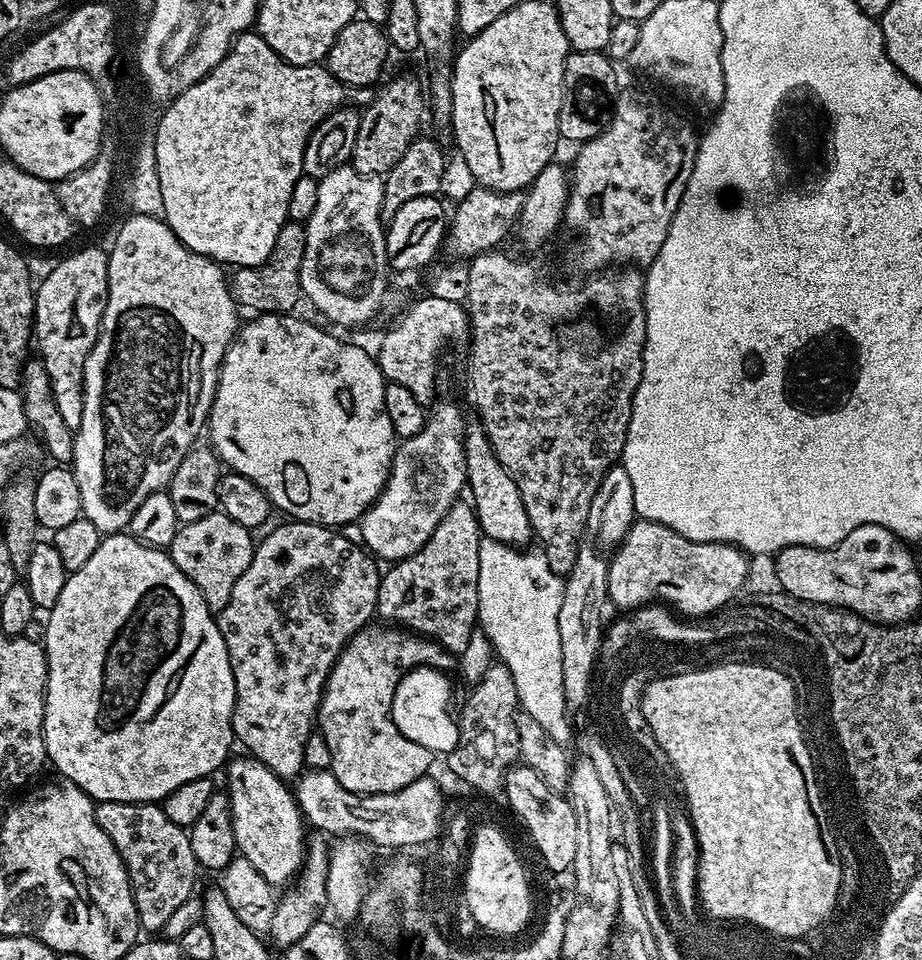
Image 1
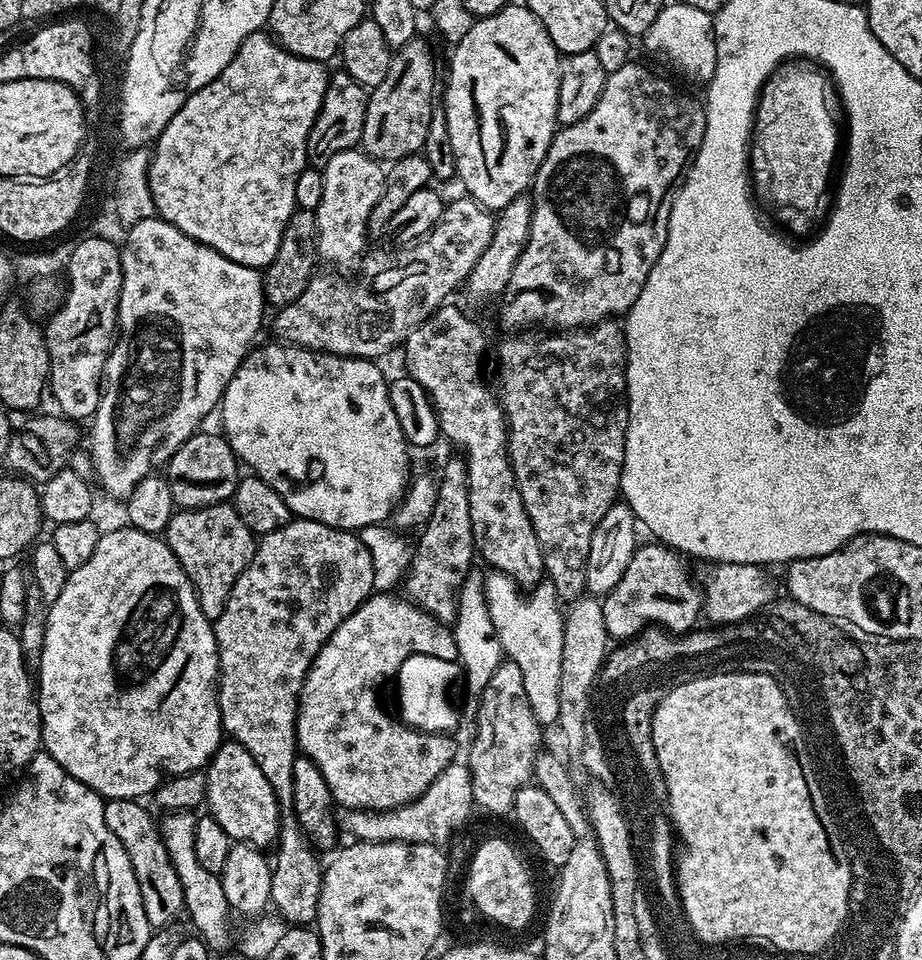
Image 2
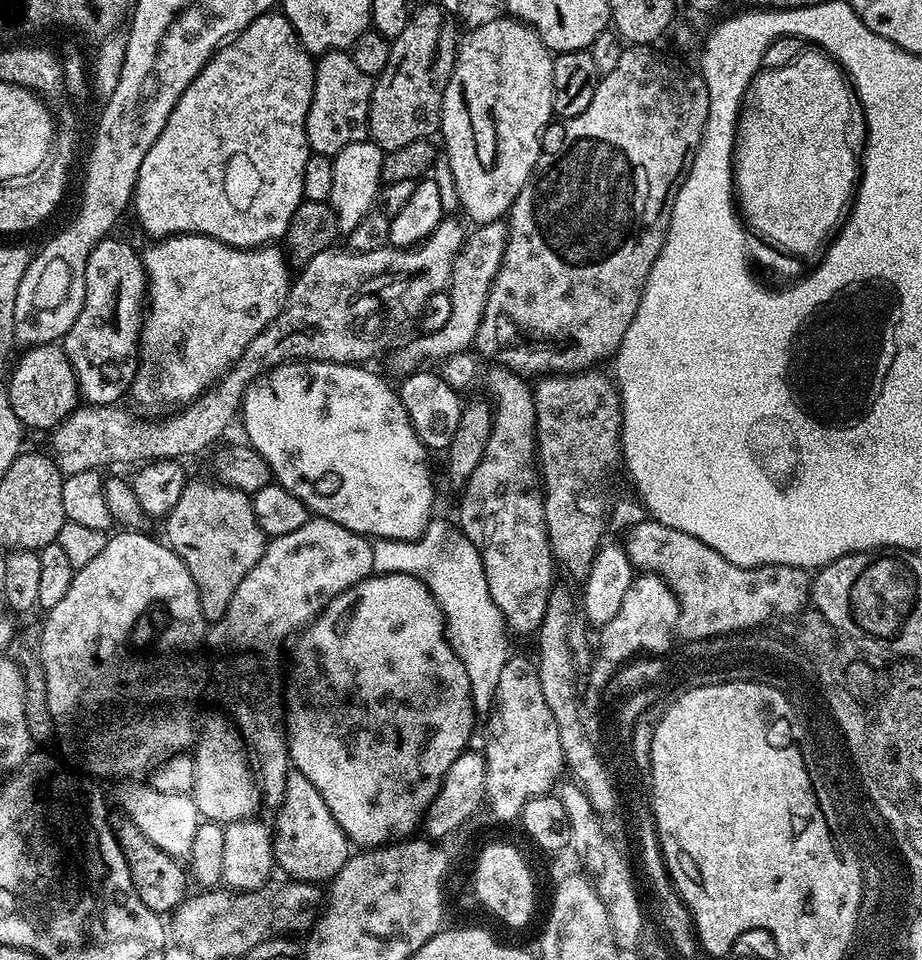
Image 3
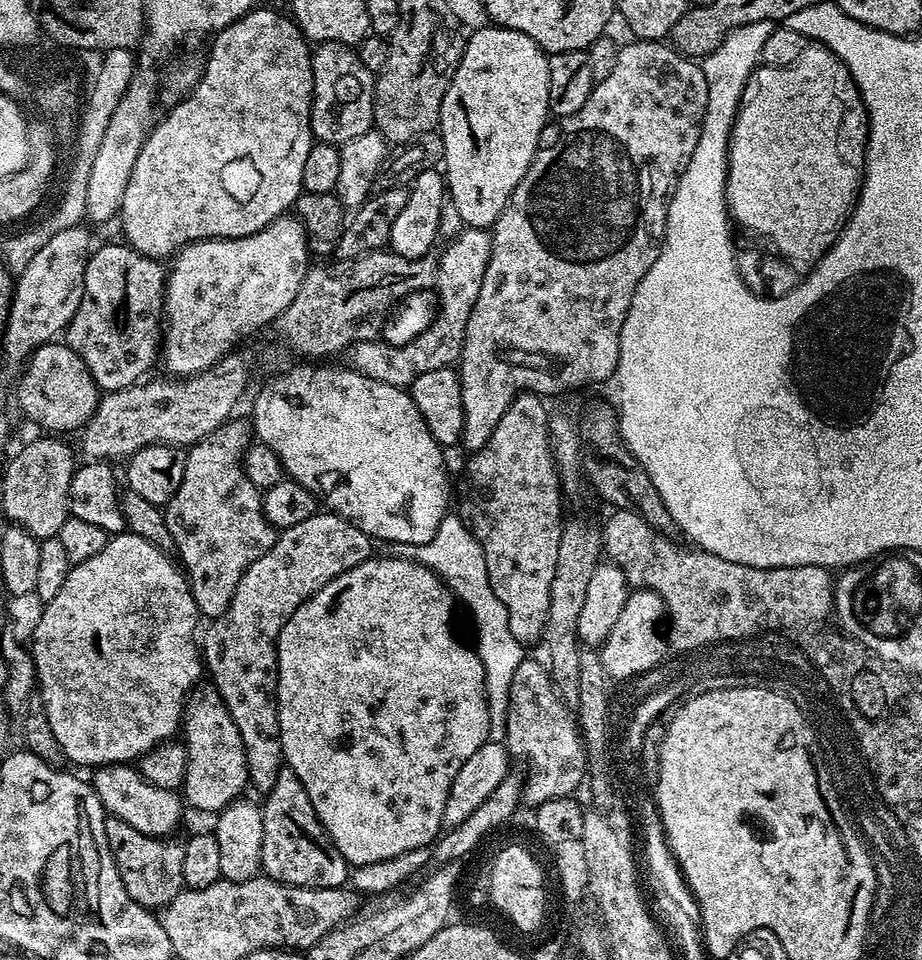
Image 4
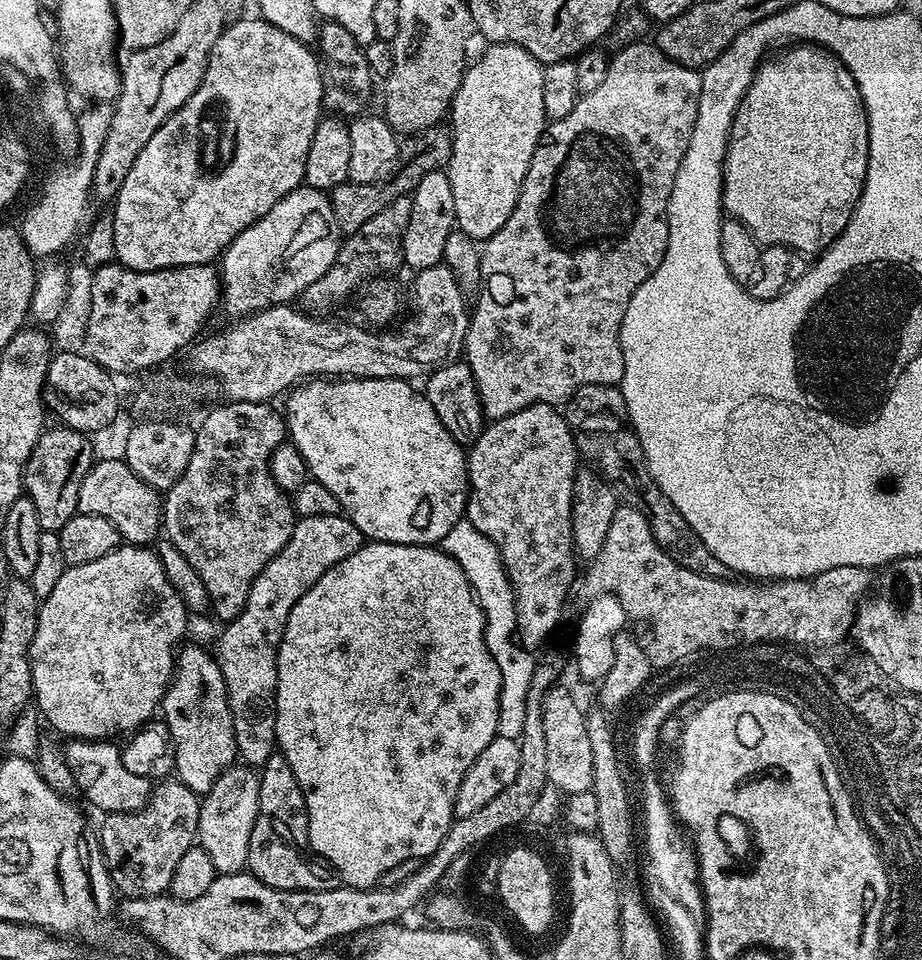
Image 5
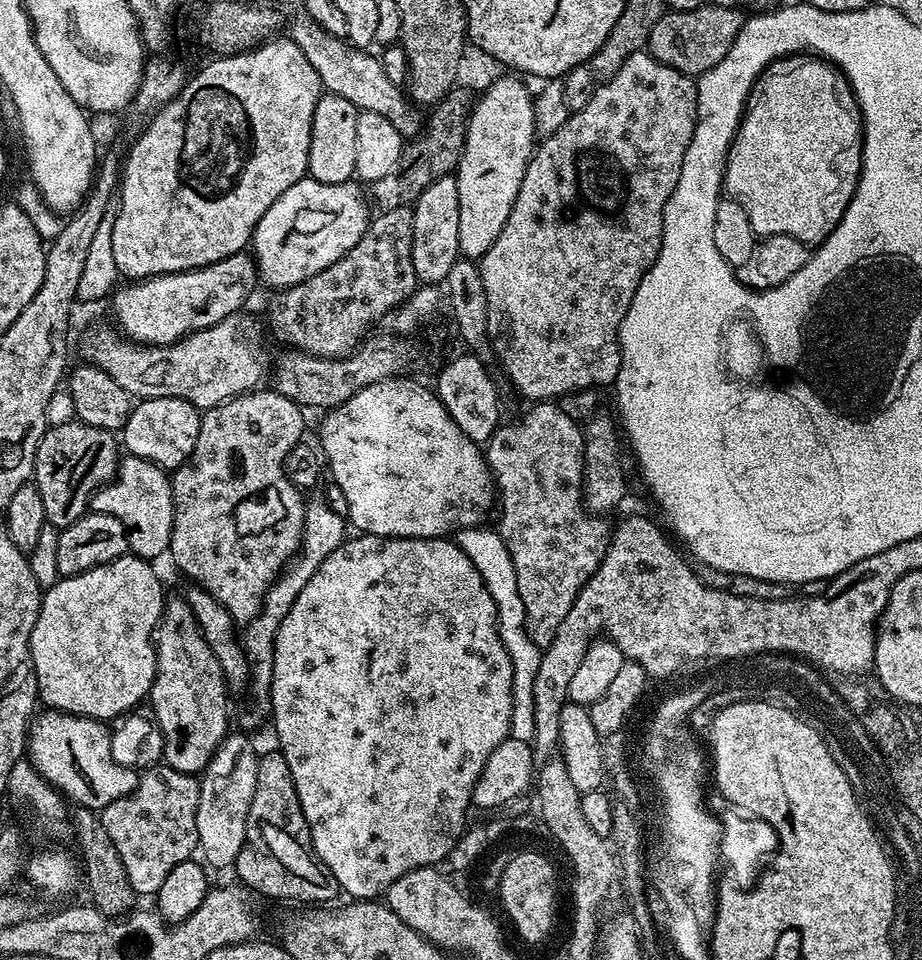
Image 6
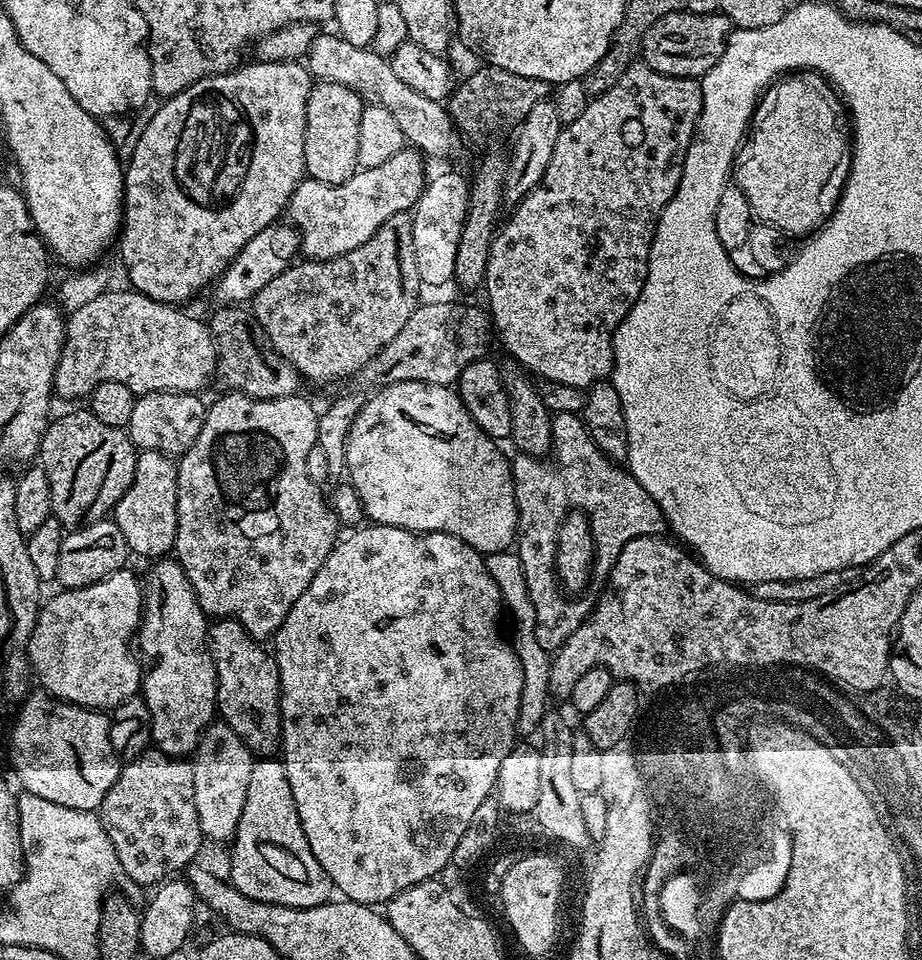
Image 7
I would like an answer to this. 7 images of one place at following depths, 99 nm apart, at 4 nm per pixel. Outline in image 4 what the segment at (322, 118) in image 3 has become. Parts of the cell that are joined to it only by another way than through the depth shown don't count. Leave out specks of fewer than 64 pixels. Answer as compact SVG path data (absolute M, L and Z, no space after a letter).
M319 42L312 54L312 134L321 144L337 146L373 131L376 76L362 66L359 51L342 42Z

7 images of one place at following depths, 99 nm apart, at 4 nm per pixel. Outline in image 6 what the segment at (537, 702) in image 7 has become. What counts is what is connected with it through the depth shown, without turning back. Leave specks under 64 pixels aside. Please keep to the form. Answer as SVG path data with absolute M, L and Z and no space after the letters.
M484 527L461 528L455 533L454 540L464 551L466 558L474 562L474 570L482 574L482 582L486 590L490 590L490 598L494 598L496 629L500 632L500 639L508 649L508 657L512 663L512 713L508 727L511 739L531 741L534 734L534 674L538 656L529 643L530 637L524 627L522 594L518 594L518 574L514 574L510 550L506 550L506 542L502 542L495 527Z

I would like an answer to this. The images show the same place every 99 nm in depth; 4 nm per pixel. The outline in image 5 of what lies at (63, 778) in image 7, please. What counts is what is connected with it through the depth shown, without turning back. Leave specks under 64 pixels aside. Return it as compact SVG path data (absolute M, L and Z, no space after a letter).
M69 739L63 745L66 762L69 763L70 771L74 776L74 782L79 788L79 795L88 799L96 808L101 808L101 813L110 812L137 812L148 802L149 796L152 795L153 785L144 776L130 774L126 766L122 766L120 757L120 748L115 743L107 740L74 740Z

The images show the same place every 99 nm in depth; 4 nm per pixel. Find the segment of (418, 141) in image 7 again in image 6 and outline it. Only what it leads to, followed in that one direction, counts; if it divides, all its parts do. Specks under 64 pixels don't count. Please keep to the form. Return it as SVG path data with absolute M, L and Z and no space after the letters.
M299 10L290 16L290 23L286 28L287 39L293 40L306 54L310 66L314 66L325 93L346 98L362 112L382 114L406 138L411 138L421 131L422 112L411 99L406 98L401 85L390 82L386 78L386 70L382 70L379 59L371 51L354 48L347 39L330 34L323 24L316 24L314 18L306 10Z

